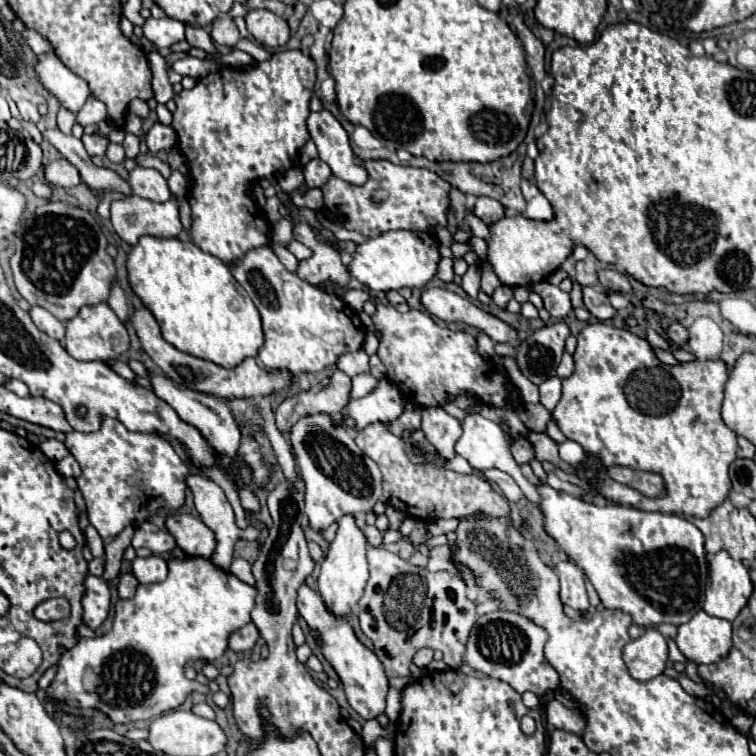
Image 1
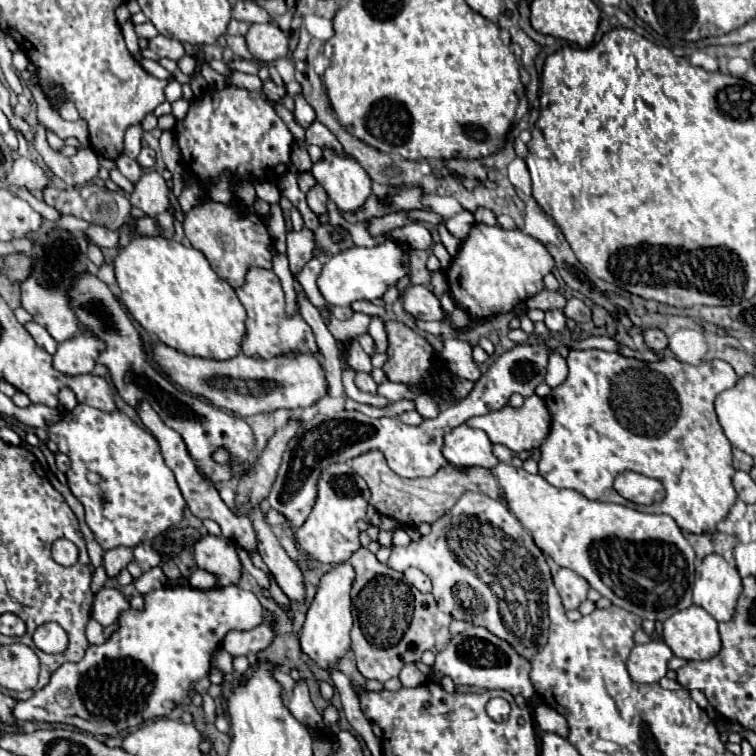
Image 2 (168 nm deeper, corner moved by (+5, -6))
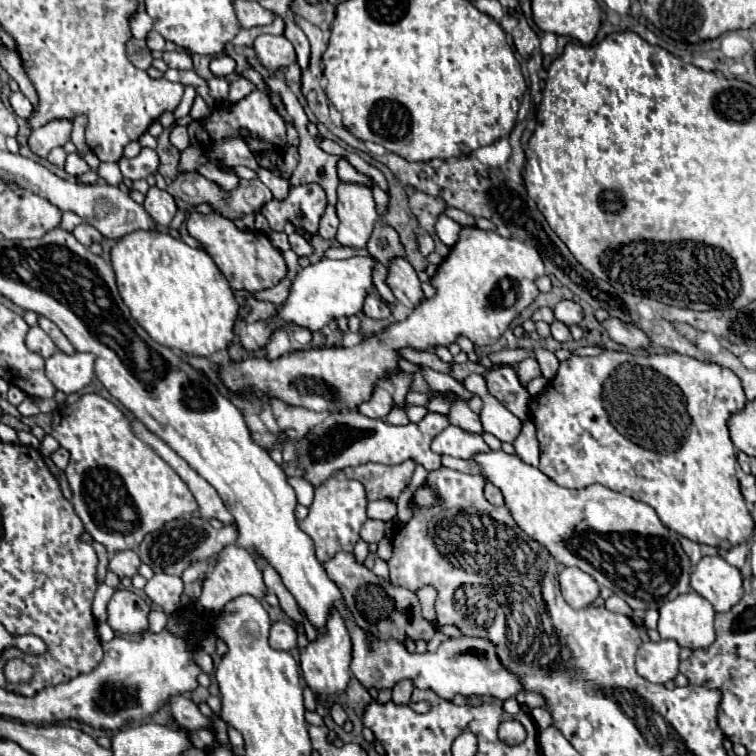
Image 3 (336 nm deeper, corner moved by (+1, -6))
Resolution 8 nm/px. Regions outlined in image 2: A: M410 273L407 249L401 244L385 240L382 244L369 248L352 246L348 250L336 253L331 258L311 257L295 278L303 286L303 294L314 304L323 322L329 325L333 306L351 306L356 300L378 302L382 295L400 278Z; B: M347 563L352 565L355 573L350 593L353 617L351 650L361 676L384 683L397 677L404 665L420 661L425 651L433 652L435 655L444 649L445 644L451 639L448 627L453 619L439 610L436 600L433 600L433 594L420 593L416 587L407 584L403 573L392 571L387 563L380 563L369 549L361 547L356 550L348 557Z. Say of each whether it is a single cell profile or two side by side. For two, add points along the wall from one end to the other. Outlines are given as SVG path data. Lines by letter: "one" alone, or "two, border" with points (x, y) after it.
A: two, border (323, 260), (315, 283), (319, 293), (330, 307)
B: one

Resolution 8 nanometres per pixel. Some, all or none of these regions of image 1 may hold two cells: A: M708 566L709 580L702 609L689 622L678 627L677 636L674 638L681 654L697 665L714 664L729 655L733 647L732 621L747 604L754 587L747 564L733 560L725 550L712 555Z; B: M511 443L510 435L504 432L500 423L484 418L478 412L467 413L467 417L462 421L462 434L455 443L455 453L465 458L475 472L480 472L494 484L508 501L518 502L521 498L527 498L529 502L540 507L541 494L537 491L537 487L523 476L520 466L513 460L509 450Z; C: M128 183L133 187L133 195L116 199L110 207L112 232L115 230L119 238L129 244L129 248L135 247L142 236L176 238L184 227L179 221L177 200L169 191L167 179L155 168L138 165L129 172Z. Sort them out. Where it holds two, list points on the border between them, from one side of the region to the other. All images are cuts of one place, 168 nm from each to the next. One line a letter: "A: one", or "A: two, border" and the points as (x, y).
A: two, border (701, 609), (710, 615), (731, 621)
B: two, border (479, 471), (498, 468), (508, 473), (514, 479), (524, 497)
C: two, border (133, 193), (158, 202), (167, 201), (171, 196)

